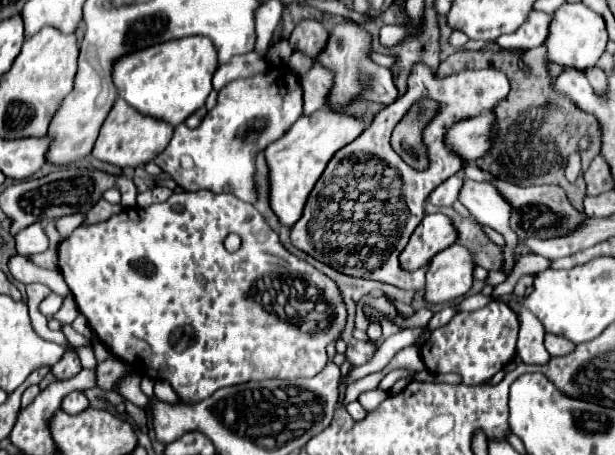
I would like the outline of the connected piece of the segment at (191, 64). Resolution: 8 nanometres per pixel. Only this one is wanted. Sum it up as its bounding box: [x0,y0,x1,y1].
[111,36,217,126]

